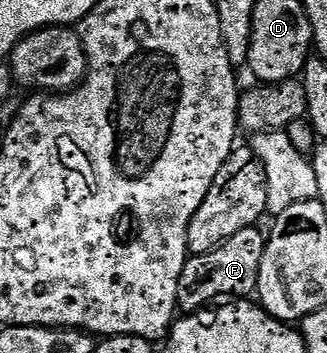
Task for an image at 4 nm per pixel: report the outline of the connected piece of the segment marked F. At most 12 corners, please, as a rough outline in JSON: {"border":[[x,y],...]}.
{"border":[[259,226],[192,255],[177,308],[251,296],[266,242]]}

